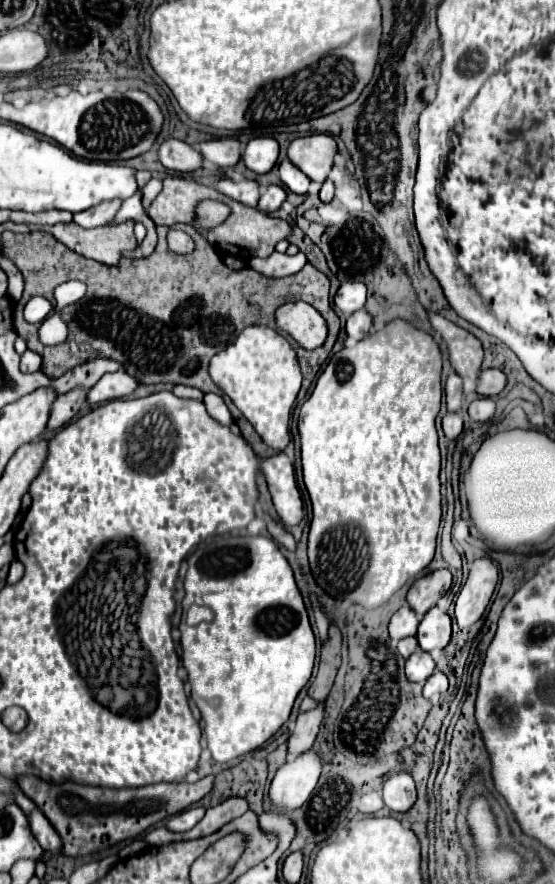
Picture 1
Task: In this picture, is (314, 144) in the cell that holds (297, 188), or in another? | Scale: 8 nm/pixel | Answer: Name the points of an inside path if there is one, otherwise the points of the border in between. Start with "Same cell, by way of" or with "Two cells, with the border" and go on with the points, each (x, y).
Two cells, with the border (287, 159), (290, 160), (290, 162), (293, 162), (302, 172), (304, 172), (304, 174), (306, 174), (306, 176), (308, 176), (308, 178), (311, 181)

